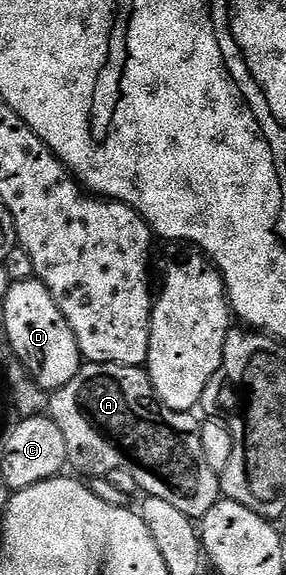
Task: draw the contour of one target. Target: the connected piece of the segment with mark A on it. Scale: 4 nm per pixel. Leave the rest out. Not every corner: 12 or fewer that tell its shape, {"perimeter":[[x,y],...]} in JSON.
{"perimeter":[[80,366],[49,418],[83,477],[193,521],[221,498],[201,423],[143,367]]}

